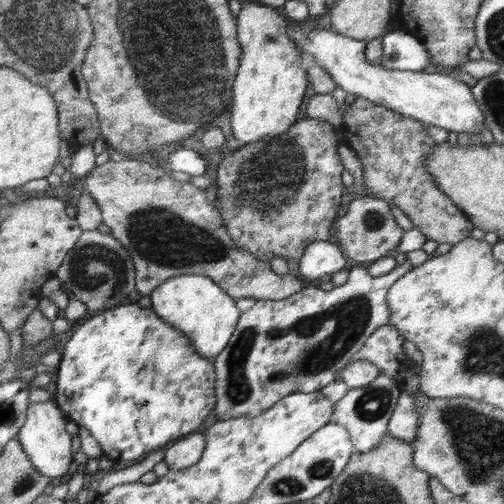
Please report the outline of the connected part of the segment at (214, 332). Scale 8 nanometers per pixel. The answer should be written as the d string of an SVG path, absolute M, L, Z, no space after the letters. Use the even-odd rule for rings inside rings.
M194 274L165 280L150 294L150 300L153 311L163 321L190 337L196 352L207 359L216 358L226 348L242 313L234 297L221 285L210 277Z

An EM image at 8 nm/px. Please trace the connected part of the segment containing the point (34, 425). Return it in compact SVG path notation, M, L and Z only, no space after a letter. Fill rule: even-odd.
M55 401L30 405L26 424L21 428L21 432L17 437L21 441L24 451L28 453L34 468L42 473L42 476L54 479L56 476L62 476L62 474L68 472L68 466L72 462L72 446L70 446L72 442L70 442L68 432L64 430L62 411L57 407Z

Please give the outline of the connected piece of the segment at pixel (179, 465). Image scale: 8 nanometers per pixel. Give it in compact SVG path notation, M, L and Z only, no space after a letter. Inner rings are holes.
M203 432L191 433L184 440L178 440L176 444L166 449L164 462L169 470L180 472L196 464L206 447L206 438Z

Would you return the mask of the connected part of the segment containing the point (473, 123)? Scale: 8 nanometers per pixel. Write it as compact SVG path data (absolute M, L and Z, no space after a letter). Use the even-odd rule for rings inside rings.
M306 23L306 35L297 44L302 56L310 56L313 64L320 65L333 77L338 87L377 105L389 108L405 117L422 121L456 133L480 133L485 130L484 115L474 100L471 88L456 75L425 73L424 71L398 71L374 65L367 58L368 42L346 37L334 29L325 30Z

